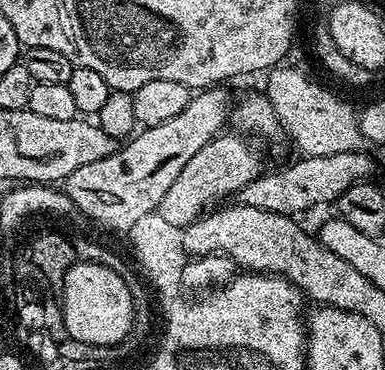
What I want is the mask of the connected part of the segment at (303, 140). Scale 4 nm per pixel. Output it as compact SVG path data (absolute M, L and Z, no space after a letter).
M281 63L267 70L268 102L278 115L283 132L292 136L292 141L306 157L338 155L361 148L360 122L357 110L351 109L340 97L335 97L324 85L311 81L304 73L291 69L288 63Z

